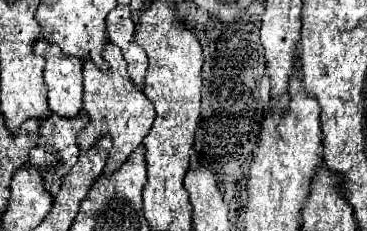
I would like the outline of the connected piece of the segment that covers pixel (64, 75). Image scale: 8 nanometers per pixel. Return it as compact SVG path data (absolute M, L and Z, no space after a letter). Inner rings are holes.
M37 40L33 50L47 60L45 70L43 70L43 78L45 78L45 84L49 88L51 112L55 112L63 118L77 116L83 108L81 106L81 98L83 98L83 64L81 64L81 60L77 60L73 56L63 56L61 48L57 48L57 44L49 44L47 40Z

